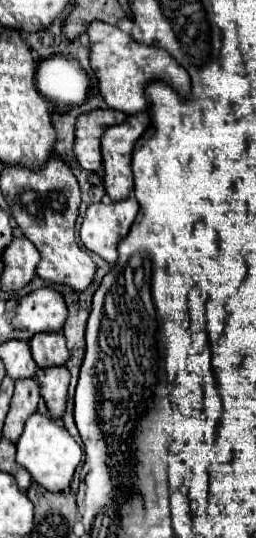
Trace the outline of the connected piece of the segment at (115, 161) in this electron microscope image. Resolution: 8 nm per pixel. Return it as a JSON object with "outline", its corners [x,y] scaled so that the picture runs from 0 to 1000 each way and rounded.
{"outline":[[[570,206],[500,214],[484,229],[422,236],[398,251],[398,299],[406,299],[406,348],[438,374],[477,374],[523,351],[516,336],[516,277],[547,251],[578,240],[586,217]]]}

